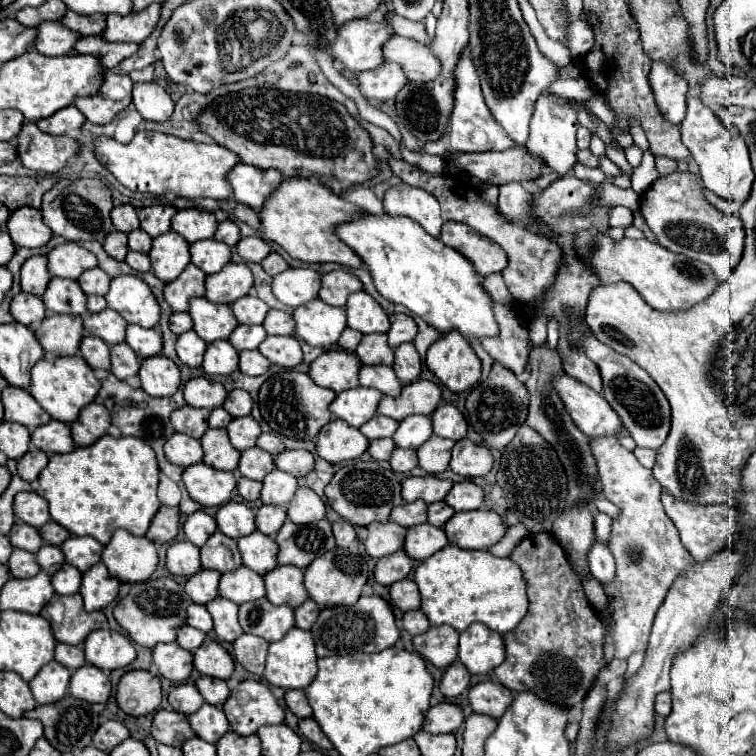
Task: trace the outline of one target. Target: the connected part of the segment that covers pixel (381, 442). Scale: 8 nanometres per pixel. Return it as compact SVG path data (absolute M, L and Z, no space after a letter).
M375 439L369 443L369 453L373 459L377 461L387 461L391 457L391 451L395 449L395 443L393 439Z

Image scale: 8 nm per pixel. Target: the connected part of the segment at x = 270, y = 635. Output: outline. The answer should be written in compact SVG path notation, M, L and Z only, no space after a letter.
M263 597L239 605L239 623L245 633L259 635L273 643L295 625L295 617L291 607L275 607Z

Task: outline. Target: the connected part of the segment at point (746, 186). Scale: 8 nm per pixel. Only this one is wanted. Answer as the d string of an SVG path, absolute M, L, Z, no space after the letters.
M695 95L687 97L687 115L683 119L683 123L679 125L681 129L681 137L683 137L683 145L689 149L693 161L701 167L701 179L703 185L733 201L735 205L743 205L749 195L751 195L751 187L755 181L755 173L749 161L749 151L745 141L741 139L741 135L733 135L733 151L731 151L731 131L721 123L721 119L717 117L717 113L713 113L709 107L703 105L703 101Z

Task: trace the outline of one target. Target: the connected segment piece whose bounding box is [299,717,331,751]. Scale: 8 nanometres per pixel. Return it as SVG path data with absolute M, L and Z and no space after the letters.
M311 717L301 719L301 721L299 721L299 729L301 729L301 733L303 733L309 741L313 741L319 749L323 749L323 751L329 751L329 749L331 749L329 739L323 735L323 731L321 731L321 727L315 723L315 719L311 719Z

